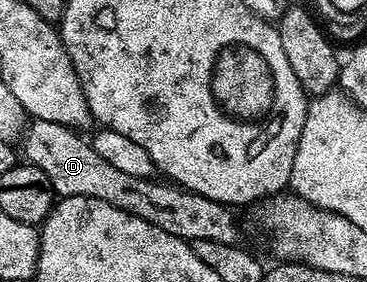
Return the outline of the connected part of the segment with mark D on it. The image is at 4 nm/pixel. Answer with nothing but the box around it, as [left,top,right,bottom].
[20,119,239,244]

